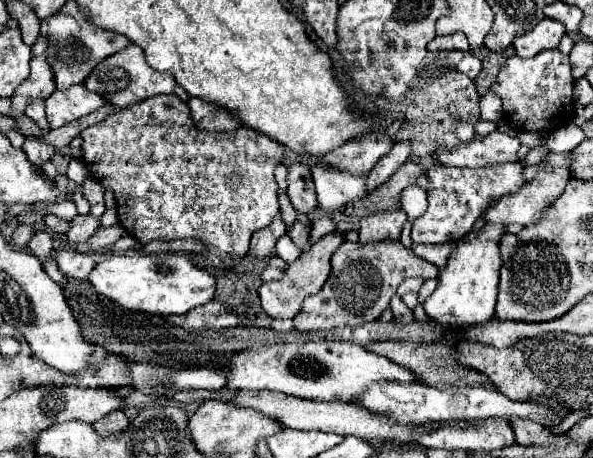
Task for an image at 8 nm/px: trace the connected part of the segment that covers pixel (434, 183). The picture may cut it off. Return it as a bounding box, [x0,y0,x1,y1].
[411,162,523,270]

